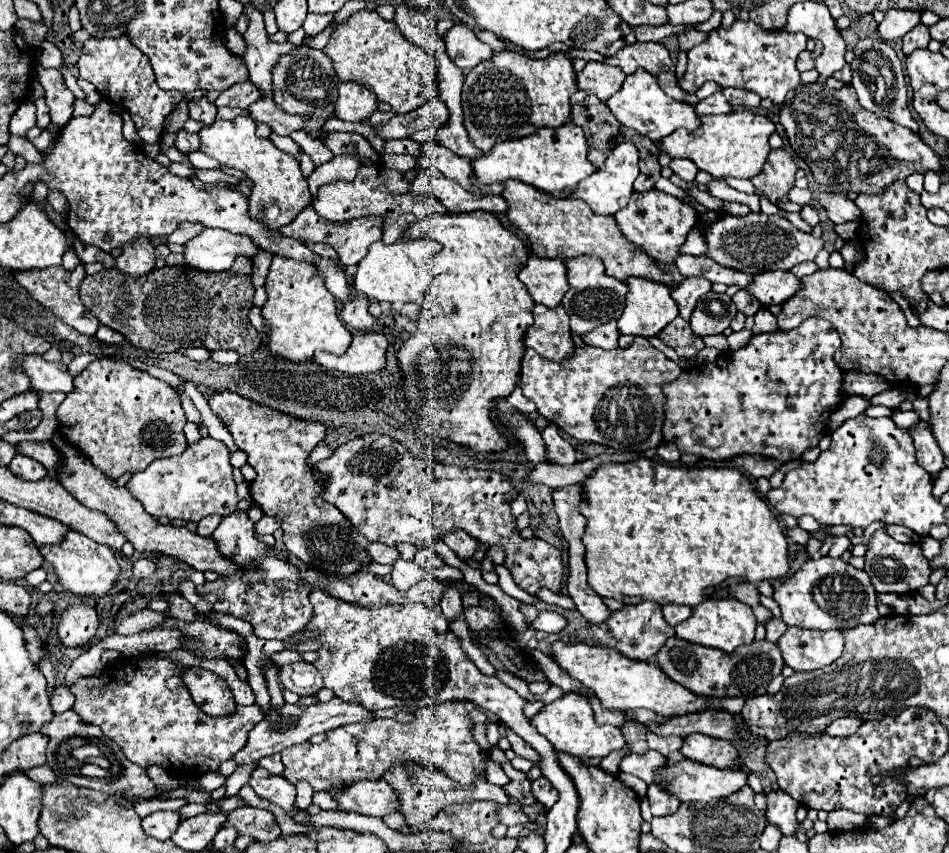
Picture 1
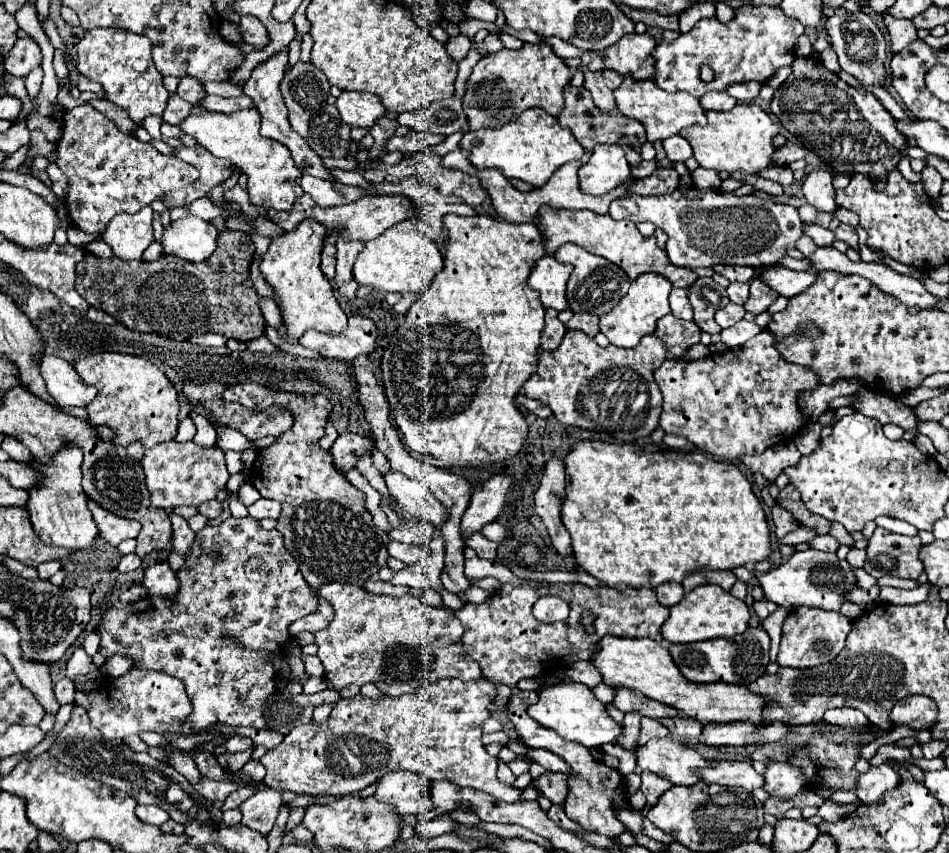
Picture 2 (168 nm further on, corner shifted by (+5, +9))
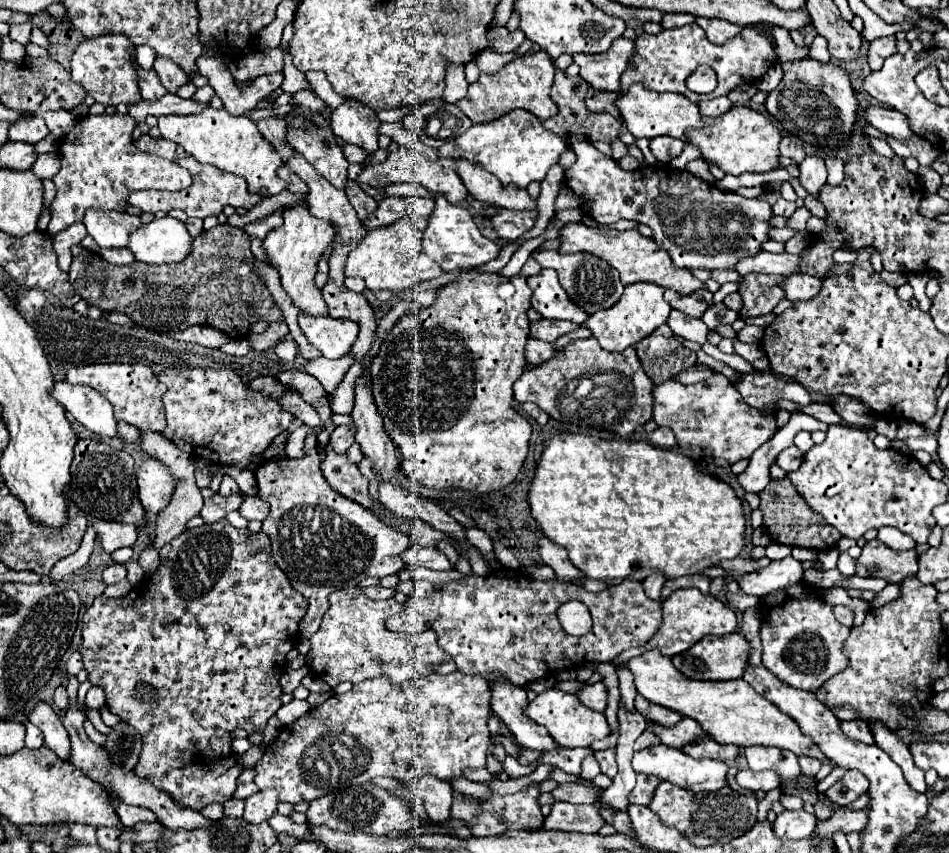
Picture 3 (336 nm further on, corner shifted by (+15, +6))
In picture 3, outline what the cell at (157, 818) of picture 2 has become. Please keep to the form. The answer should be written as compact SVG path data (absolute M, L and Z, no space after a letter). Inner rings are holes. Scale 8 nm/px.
M128 804L118 806L118 816L126 828L132 828L138 822L156 822L156 816L152 810L136 808L136 806L128 806Z

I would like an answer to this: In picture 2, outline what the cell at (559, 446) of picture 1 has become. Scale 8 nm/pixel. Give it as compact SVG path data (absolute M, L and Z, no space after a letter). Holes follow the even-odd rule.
M552 457L546 463L544 477L542 477L540 489L534 495L534 501L536 501L536 513L546 525L546 531L552 539L552 547L556 549L560 557L568 557L572 555L572 547L570 547L570 535L560 521L562 491L564 491L564 463Z

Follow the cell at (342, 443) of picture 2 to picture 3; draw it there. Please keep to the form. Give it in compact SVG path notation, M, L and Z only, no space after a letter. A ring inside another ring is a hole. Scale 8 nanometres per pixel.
M336 426L336 430L330 436L330 442L332 442L332 450L336 450L336 454L346 454L346 450L354 442L354 428Z

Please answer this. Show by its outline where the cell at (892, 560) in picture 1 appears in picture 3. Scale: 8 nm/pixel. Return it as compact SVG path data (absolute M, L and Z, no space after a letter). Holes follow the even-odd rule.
M870 540L864 544L860 558L856 560L858 576L884 578L886 582L900 584L904 578L918 572L918 554L916 550L892 550L880 540Z

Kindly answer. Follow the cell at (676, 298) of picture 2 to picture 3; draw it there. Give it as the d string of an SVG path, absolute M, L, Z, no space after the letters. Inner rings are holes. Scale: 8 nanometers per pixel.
M672 310L670 316L668 316L668 322L666 322L672 332L684 340L694 340L698 344L704 344L706 342L706 334L708 334L708 326L702 322L702 320L694 320L694 318L688 318L686 314L680 314L678 310Z

